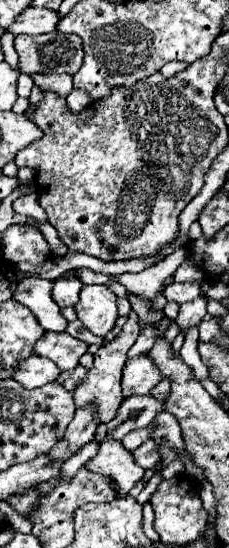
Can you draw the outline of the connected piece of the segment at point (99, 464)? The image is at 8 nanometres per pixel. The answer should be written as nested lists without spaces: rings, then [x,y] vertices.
[[[104,440],[88,466],[98,474],[112,476],[118,486],[118,496],[128,494],[144,474],[144,468],[136,464],[134,454],[120,440]]]

